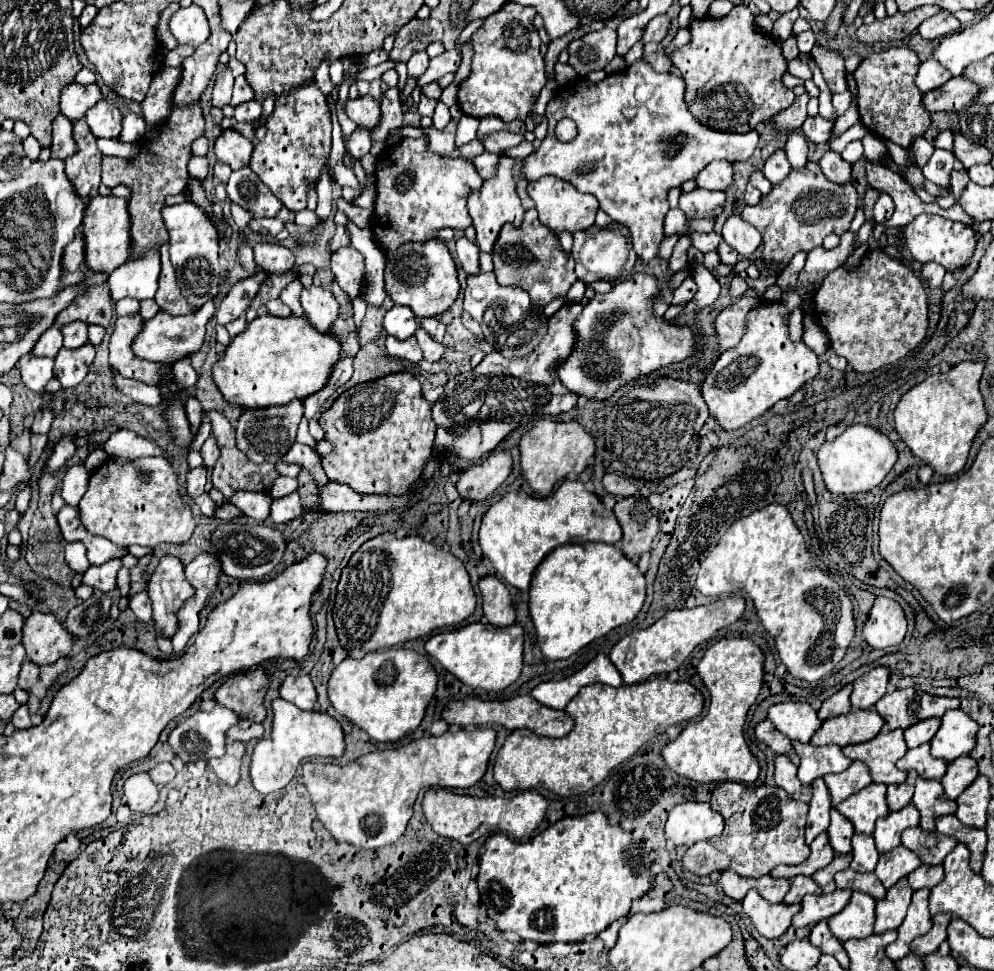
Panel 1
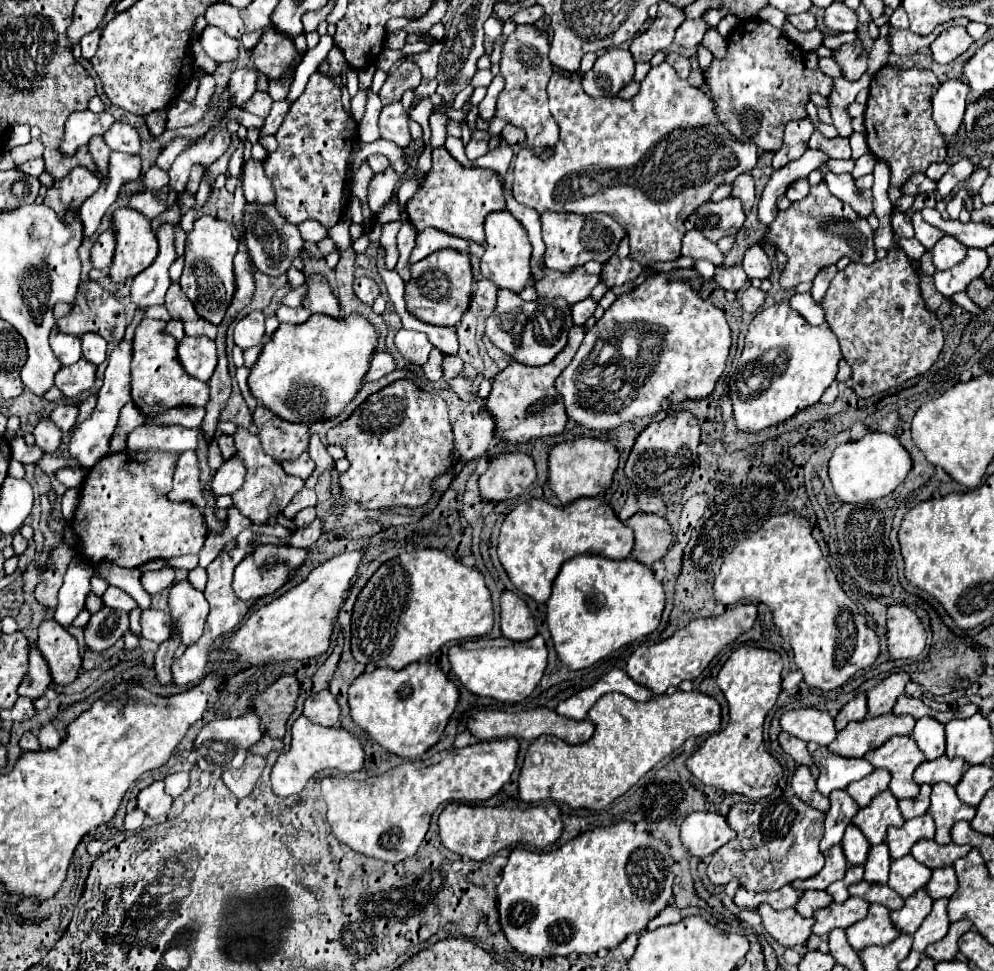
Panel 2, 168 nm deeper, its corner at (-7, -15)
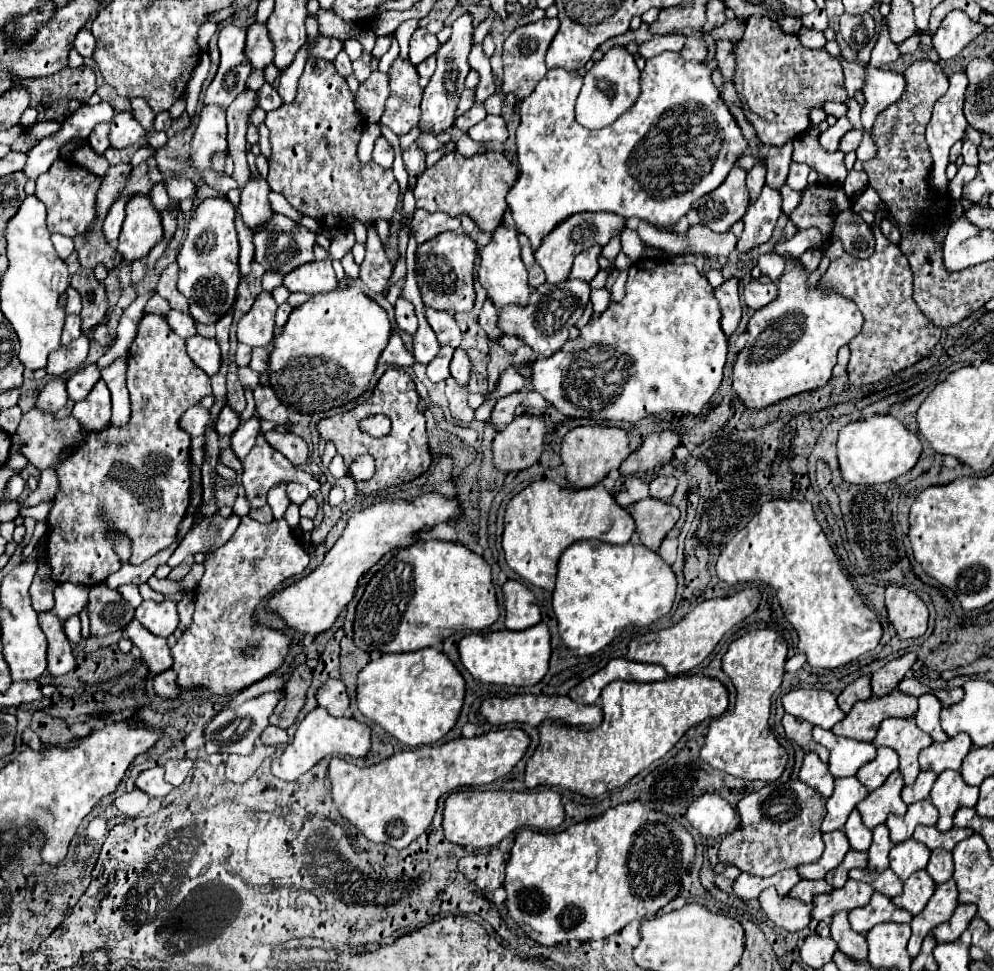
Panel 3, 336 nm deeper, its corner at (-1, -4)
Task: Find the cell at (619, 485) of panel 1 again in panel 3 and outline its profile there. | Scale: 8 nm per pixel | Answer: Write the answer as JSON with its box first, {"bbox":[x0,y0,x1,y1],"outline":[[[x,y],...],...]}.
{"bbox":[649,477,677,501],"outline":[[[657,477],[649,483],[649,497],[659,499],[659,501],[669,501],[669,497],[673,495],[677,487],[677,479],[675,477]]]}

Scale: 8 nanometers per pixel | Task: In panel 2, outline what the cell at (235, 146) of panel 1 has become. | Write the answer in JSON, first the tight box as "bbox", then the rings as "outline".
{"bbox":[243,160,275,204],"outline":[[[251,160],[243,164],[243,190],[247,202],[275,204],[275,190],[271,180],[263,172],[263,162]]]}

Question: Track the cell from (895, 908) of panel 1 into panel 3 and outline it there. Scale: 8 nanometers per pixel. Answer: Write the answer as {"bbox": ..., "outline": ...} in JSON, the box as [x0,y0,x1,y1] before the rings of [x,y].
{"bbox":[891,869,935,917],"outline":[[[921,869],[921,871],[917,871],[917,873],[913,873],[913,875],[905,881],[903,893],[897,895],[897,897],[893,897],[891,901],[893,901],[897,907],[907,909],[907,911],[915,917],[915,915],[919,915],[919,913],[923,911],[923,907],[927,905],[929,897],[933,895],[933,891],[935,891],[933,879],[927,875],[927,871]]]}

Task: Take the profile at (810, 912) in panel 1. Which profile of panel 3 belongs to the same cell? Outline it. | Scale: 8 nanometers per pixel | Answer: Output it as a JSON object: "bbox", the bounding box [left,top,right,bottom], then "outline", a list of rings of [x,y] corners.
{"bbox":[813,879,873,921],"outline":[[[849,879],[845,883],[845,887],[841,889],[833,889],[831,893],[823,893],[813,897],[813,919],[823,921],[833,917],[839,911],[851,911],[857,907],[863,907],[873,895],[873,889],[867,883],[861,881],[853,881]]]}

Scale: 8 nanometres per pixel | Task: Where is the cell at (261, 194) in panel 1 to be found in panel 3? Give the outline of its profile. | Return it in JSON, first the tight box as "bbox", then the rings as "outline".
{"bbox":[253,213,317,273],"outline":[[[273,213],[269,221],[259,225],[253,233],[255,243],[255,261],[261,263],[265,269],[273,269],[279,273],[291,273],[295,267],[313,261],[313,245],[315,245],[317,233],[309,231],[307,227],[291,221],[289,217],[281,213]]]}

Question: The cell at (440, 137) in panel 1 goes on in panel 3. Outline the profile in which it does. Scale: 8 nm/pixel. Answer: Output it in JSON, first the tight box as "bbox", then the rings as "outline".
{"bbox":[467,115,507,152],"outline":[[[487,115],[481,123],[473,125],[467,133],[473,141],[486,143],[488,151],[504,152],[504,144],[502,143],[505,143],[505,139],[507,139],[507,127],[501,117]]]}

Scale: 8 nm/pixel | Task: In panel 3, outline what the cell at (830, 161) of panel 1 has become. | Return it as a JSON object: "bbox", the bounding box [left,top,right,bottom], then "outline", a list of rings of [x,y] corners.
{"bbox":[853,187,881,211],"outline":[[[867,187],[859,197],[855,197],[855,205],[853,205],[853,209],[857,209],[857,211],[863,211],[863,209],[867,209],[867,211],[875,211],[875,209],[879,207],[879,203],[881,203],[881,199],[879,199],[877,191]]]}

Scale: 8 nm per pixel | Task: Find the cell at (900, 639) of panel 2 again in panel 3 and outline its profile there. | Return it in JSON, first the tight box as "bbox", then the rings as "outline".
{"bbox":[885,587,929,641],"outline":[[[887,587],[885,607],[889,613],[889,623],[901,641],[919,639],[927,631],[929,611],[925,603],[905,587]]]}

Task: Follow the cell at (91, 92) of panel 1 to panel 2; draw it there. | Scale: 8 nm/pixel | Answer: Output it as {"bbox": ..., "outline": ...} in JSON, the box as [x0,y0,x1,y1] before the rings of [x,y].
{"bbox":[59,110,115,156],"outline":[[[91,110],[73,112],[65,124],[65,134],[61,140],[59,152],[65,156],[73,156],[81,146],[87,146],[89,140],[97,134],[107,132],[115,118],[109,112],[93,114]]]}

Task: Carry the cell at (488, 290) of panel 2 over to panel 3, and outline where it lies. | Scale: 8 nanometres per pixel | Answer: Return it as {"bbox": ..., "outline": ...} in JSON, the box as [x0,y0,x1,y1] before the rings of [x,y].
{"bbox":[479,297,503,339],"outline":[[[487,297],[483,307],[481,307],[481,313],[479,313],[479,325],[487,331],[489,339],[499,339],[503,333],[499,333],[497,329],[497,309],[493,305],[493,301]]]}

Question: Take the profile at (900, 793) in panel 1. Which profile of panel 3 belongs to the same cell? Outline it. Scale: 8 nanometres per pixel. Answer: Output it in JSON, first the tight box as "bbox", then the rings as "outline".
{"bbox":[901,771,937,805],"outline":[[[921,771],[919,777],[917,777],[917,781],[915,781],[913,785],[903,787],[901,799],[903,799],[907,805],[911,805],[911,803],[915,803],[915,801],[921,801],[921,799],[929,797],[929,791],[931,791],[935,779],[937,779],[937,775],[935,775],[933,771]]]}

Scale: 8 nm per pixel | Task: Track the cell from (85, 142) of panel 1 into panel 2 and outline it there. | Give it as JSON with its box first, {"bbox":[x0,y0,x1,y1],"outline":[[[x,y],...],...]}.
{"bbox":[87,136,111,174],"outline":[[[93,136],[87,148],[89,148],[89,154],[93,156],[93,162],[99,166],[99,174],[105,174],[107,172],[107,164],[109,164],[111,150],[107,148],[103,136]]]}

